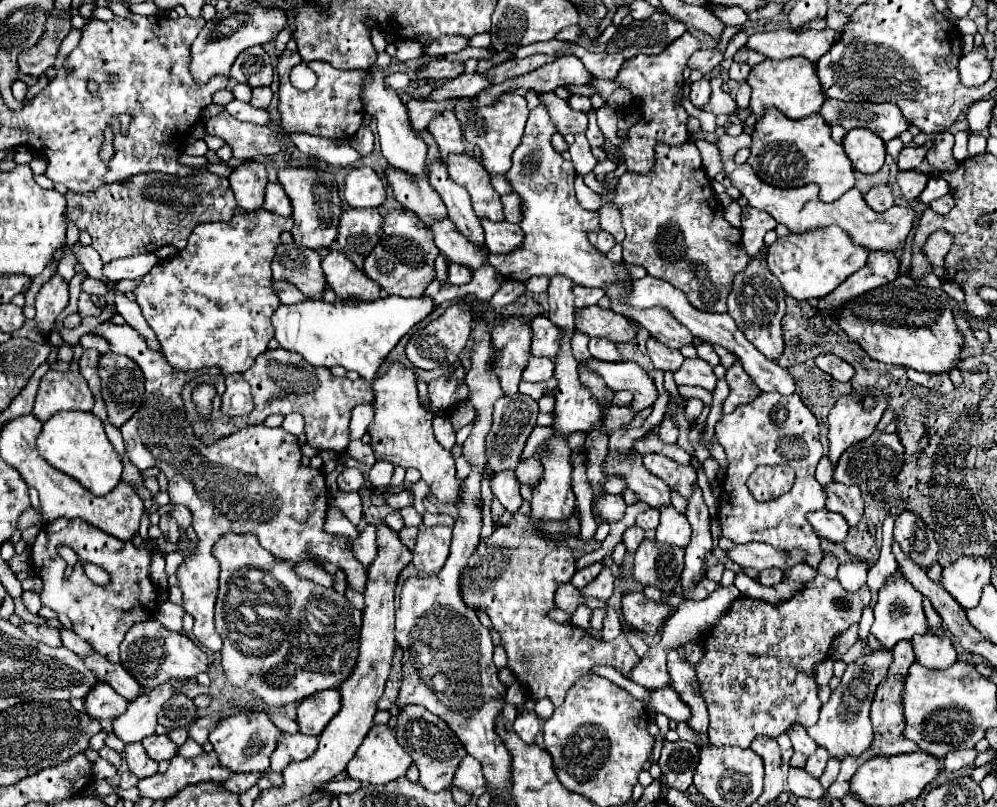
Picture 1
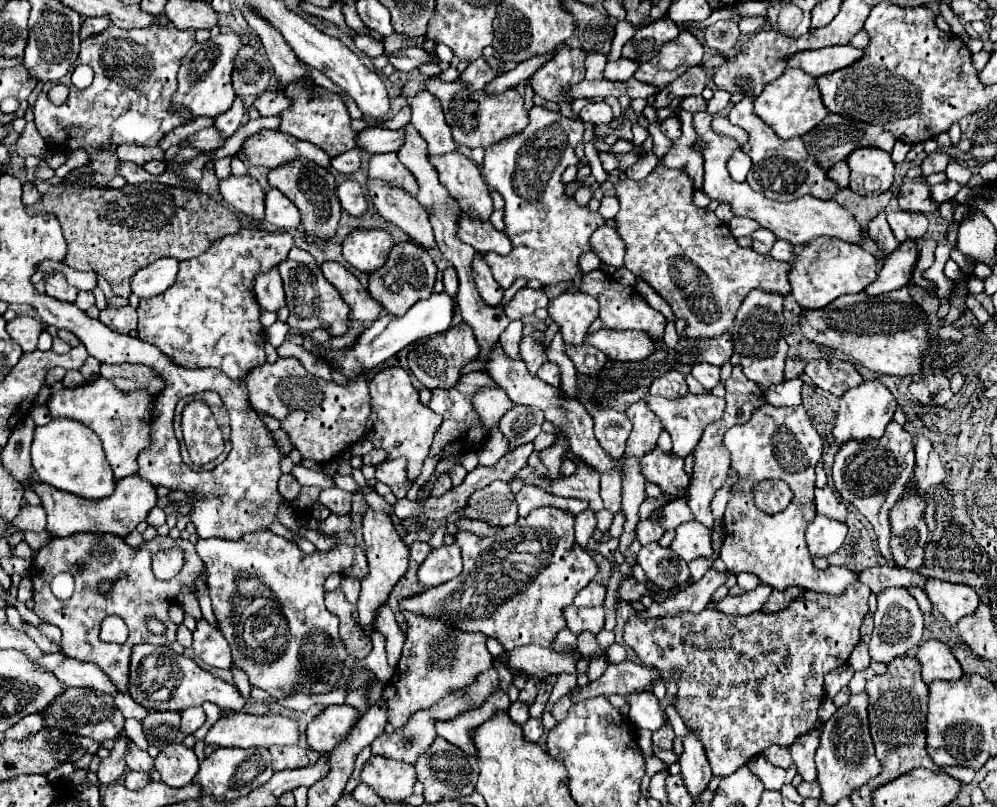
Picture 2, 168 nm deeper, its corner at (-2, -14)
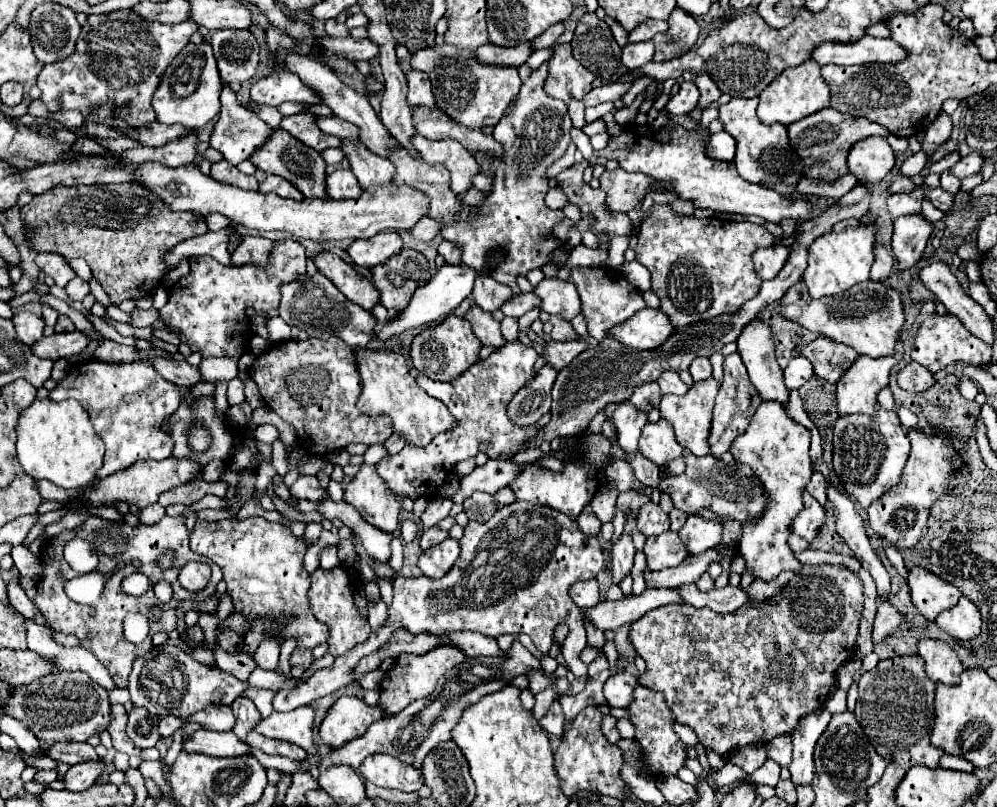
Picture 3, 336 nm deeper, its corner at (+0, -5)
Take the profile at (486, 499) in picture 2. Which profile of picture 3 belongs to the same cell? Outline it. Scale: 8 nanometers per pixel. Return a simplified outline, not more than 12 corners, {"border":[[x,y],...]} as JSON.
{"border":[[474,492],[464,500],[470,520],[488,522],[498,510],[492,494]]}

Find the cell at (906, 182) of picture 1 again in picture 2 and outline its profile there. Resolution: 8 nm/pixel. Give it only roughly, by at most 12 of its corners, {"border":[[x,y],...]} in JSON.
{"border":[[904,181],[898,205],[910,213],[934,213],[924,181]]}

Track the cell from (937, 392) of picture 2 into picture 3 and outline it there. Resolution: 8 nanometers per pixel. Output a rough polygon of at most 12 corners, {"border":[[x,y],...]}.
{"border":[[910,362],[898,372],[898,386],[924,392],[936,384],[936,376]]}

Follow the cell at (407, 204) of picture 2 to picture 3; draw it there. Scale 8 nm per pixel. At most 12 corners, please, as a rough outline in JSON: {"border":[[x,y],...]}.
{"border":[[342,142],[360,188],[390,186],[394,166],[362,142]]}

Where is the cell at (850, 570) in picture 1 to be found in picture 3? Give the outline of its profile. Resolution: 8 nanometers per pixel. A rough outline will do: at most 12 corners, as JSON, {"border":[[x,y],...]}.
{"border":[[764,400],[732,456],[768,498],[736,552],[754,578],[802,570],[788,538],[812,476],[810,430]]}

